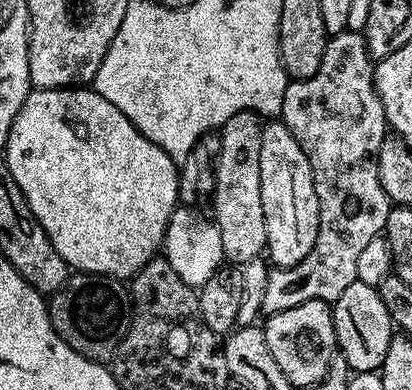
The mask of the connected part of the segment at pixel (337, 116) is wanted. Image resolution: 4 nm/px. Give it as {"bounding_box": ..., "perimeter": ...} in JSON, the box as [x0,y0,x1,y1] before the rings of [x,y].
{"bounding_box":[262,28,392,316],"perimeter":[[[347,28],[327,41],[324,60],[320,60],[320,68],[316,68],[312,77],[291,81],[286,87],[280,118],[299,142],[311,165],[319,200],[319,232],[315,246],[306,259],[290,269],[275,269],[267,277],[262,301],[263,315],[269,316],[284,308],[296,308],[296,304],[304,304],[304,300],[324,300],[333,304],[348,284],[359,281],[357,264],[360,252],[385,231],[392,203],[380,184],[378,153],[380,144],[388,137],[388,127],[380,96],[374,87],[374,68],[375,63],[363,35],[357,29]]]}

